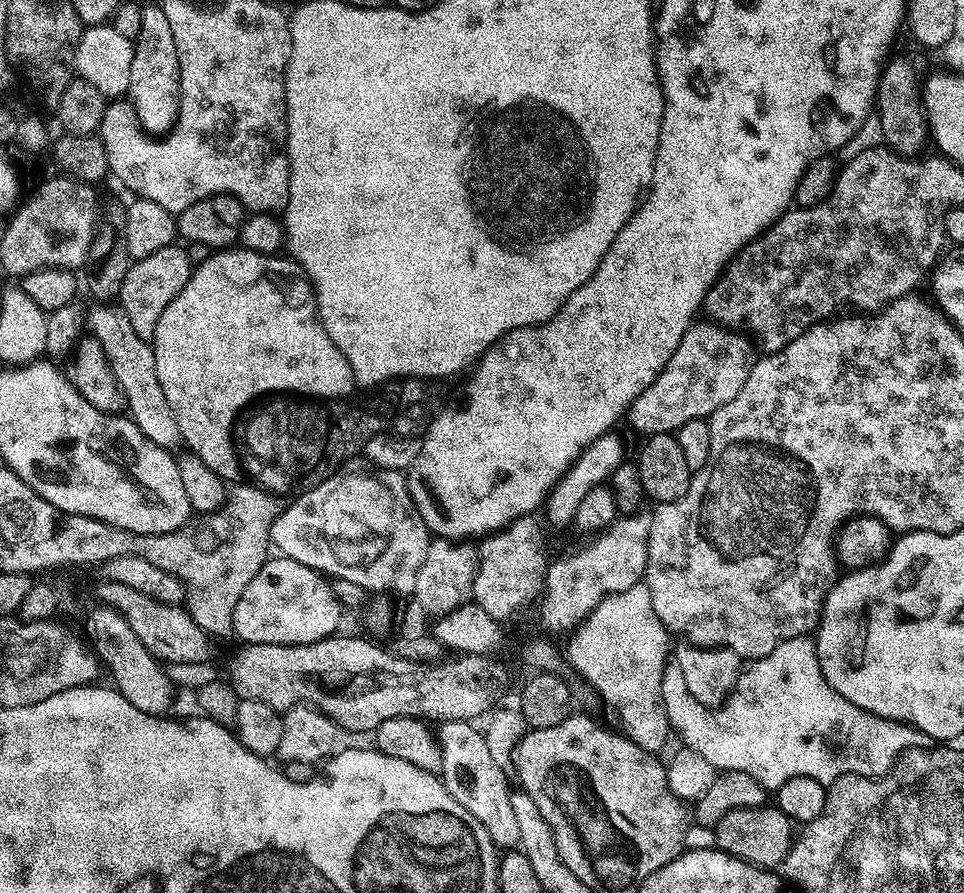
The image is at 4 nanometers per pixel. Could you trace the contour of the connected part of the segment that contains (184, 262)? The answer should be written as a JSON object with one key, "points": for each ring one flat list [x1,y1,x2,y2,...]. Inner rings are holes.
{"points":[[175,243,129,263,126,278,120,283,118,304,123,308,126,318,130,318,130,326,134,326,134,334,138,334,138,338,152,341,154,330,158,330,158,318,162,318,162,310,166,310,166,306,174,302,182,286,186,286,186,282,192,277,193,267,187,251]]}

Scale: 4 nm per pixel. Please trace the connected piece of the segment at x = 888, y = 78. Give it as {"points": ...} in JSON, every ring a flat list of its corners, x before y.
{"points":[[893,55,881,70,880,81,876,87,874,112,880,118,884,144,892,151,907,158,925,151,924,143,929,143,930,133,928,120,924,117,922,76,916,73,915,66,906,57]]}

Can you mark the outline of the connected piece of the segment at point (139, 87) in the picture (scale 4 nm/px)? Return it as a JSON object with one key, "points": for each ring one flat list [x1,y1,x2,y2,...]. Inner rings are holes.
{"points":[[159,3,148,4,142,14,142,30,138,34,138,38,133,43,134,62,130,62,130,86,128,87,126,96,130,101,134,114,136,115,136,122,153,138,163,137,165,134,172,131,172,127,176,124,176,119,180,117,180,67,178,66,178,46,174,46,174,33,170,31,170,22,166,18,163,7]]}

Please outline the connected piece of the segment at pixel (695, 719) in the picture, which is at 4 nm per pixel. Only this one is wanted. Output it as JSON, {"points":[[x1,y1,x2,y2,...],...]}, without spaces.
{"points":[[811,635,799,636,798,638,790,638,786,642,782,642,778,646,774,646,774,650,770,650,770,654,766,654,757,660,749,660,740,669,740,677,736,679,736,686,732,689,732,693,727,700,720,705,719,708,704,708,702,702,698,702,694,698,694,694,690,694,690,690,686,690,686,681,682,679,682,670,678,667,675,658,669,659,664,666,662,674,662,702,669,720,671,731,677,736,680,735,679,743,683,747,690,750,698,750,702,757,713,764,720,772,741,772,742,774,750,774,750,778,754,778,765,790,775,790,782,786,782,782,786,782,790,778,818,778,818,782,824,785,830,785,840,776,846,774,858,774,859,776,884,776,889,770,896,765,901,754,908,748,930,748,933,747,934,741,926,735,922,730,912,727,910,724,903,724,900,720,887,720,873,712,862,710,858,706,854,706,854,702,846,702,846,698,842,698,842,694,838,694,838,690,834,690,834,686,830,686,830,682,826,682,826,678,820,669,818,662,818,654,816,653,816,641]]}

